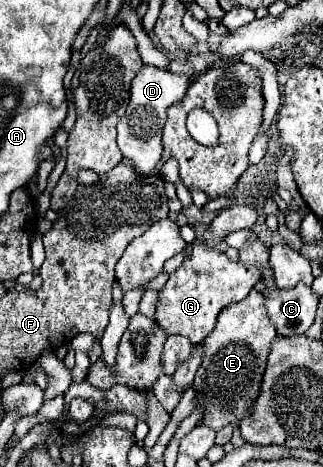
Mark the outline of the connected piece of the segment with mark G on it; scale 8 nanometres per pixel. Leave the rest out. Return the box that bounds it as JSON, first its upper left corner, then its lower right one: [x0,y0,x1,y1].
[155,235,261,345]

